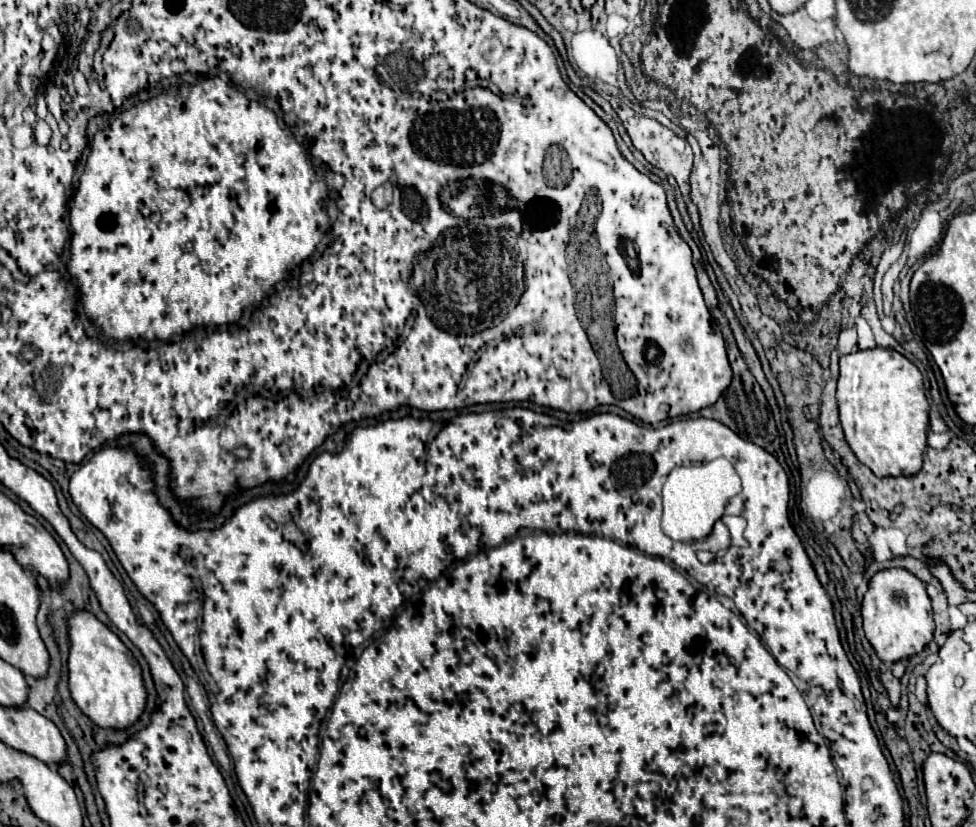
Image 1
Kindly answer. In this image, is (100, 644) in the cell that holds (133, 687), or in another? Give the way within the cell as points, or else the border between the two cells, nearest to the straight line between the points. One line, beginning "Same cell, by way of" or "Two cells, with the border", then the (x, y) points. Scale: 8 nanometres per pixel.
Same cell, by way of (126, 684)

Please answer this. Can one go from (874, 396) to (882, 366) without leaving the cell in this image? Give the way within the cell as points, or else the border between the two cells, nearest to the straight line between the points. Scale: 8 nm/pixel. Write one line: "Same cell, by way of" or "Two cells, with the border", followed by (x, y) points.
Same cell, by way of (877, 380)

